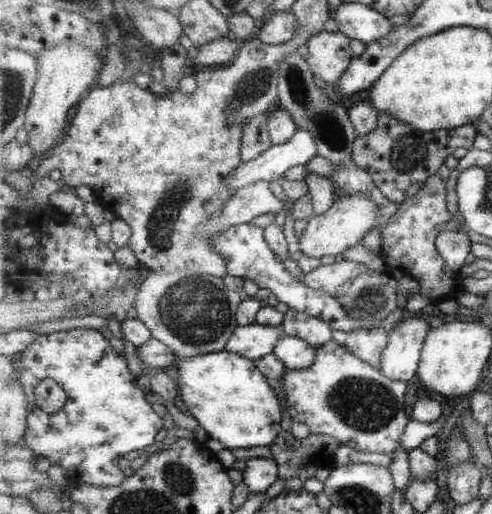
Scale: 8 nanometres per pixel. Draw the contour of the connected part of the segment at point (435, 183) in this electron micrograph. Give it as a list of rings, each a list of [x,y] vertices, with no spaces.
[[[439,174],[429,177],[428,184],[415,196],[407,198],[382,228],[381,254],[387,264],[385,274],[397,283],[397,294],[408,298],[426,296],[432,302],[439,299],[452,301],[459,292],[459,271],[449,269],[445,259],[437,252],[435,240],[445,230],[457,231],[457,222],[449,212],[447,184]]]

